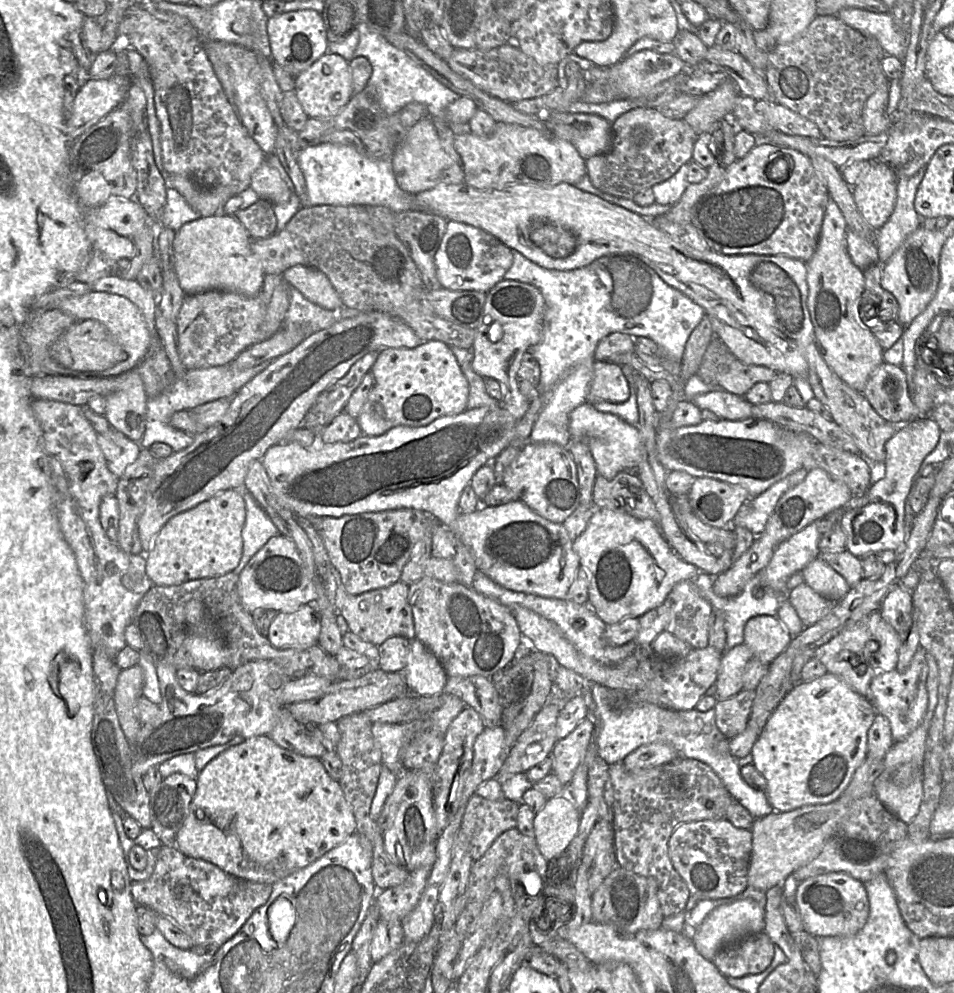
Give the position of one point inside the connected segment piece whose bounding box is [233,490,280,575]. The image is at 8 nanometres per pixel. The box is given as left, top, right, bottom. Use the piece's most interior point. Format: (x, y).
(258, 528)

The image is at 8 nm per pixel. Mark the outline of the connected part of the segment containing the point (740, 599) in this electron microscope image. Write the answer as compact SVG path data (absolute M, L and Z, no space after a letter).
M758 572L747 582L744 589L735 596L718 596L712 588L700 590L701 595L711 603L713 609L724 615L727 649L744 643L744 628L751 618L760 615L776 616L782 600L787 596L780 596L765 586L763 590L761 584L760 573Z

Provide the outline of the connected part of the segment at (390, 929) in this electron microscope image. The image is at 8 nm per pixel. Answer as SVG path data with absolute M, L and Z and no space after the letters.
M379 919L372 937L370 955L373 963L396 950L404 942L404 929L400 920Z

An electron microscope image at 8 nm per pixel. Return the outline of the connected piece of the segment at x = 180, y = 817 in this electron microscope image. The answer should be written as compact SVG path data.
M174 773L164 778L160 784L149 791L151 829L160 839L162 845L175 845L177 832L189 813L196 788L196 779L181 773Z

